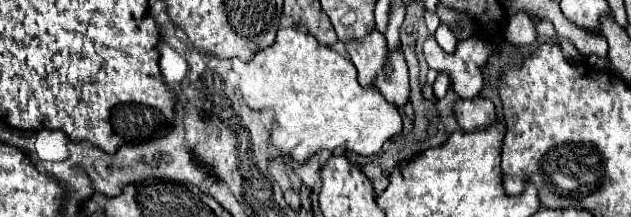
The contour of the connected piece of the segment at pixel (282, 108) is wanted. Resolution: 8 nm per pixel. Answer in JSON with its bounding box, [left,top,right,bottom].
[231,30,401,164]

